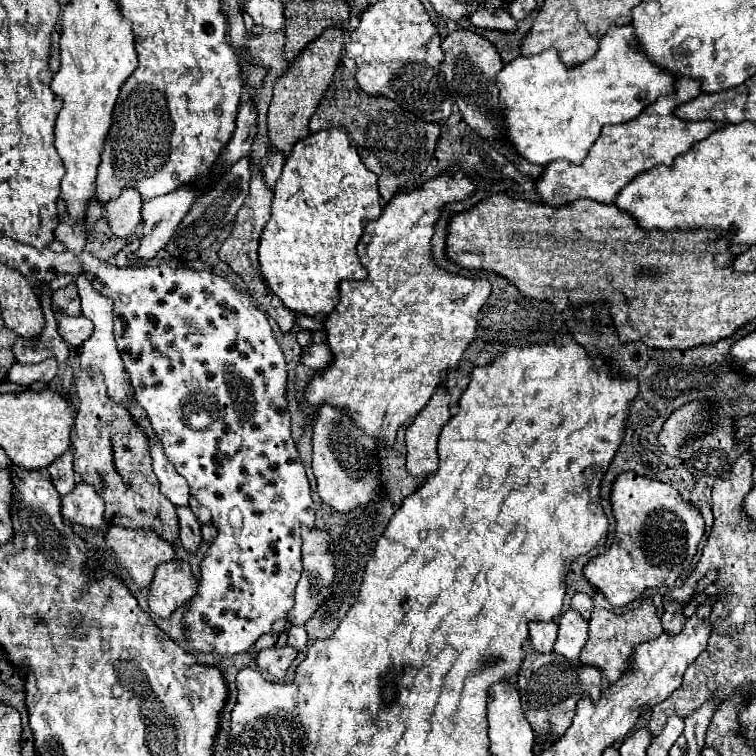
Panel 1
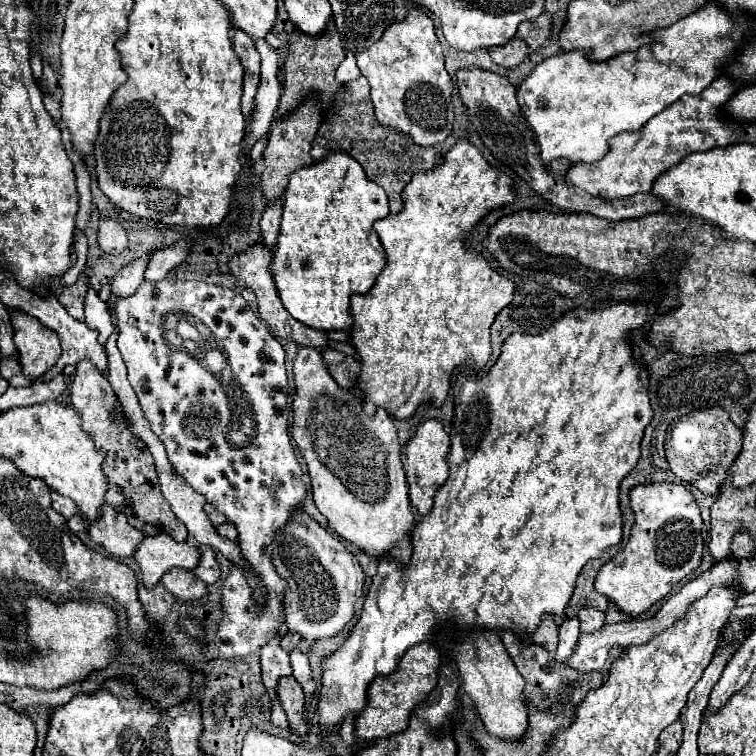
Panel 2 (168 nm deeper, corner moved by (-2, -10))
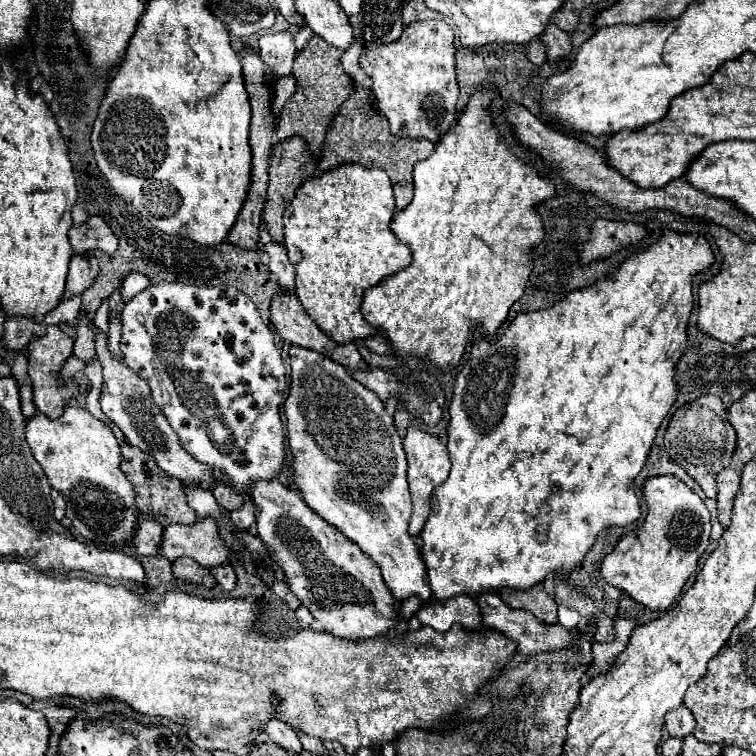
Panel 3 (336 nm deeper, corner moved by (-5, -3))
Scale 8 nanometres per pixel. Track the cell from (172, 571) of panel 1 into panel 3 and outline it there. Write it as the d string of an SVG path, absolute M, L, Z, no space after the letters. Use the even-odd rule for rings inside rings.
M177 558L173 562L173 574L179 580L193 582L193 584L201 584L205 588L213 588L215 586L215 578L209 574L209 570L203 568L201 564L197 564L191 558Z

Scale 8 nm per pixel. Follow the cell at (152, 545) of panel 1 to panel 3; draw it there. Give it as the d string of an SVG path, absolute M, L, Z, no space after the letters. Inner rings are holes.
M203 518L197 520L193 526L167 526L163 530L159 554L171 562L181 556L189 556L201 566L213 568L217 564L229 562L231 550L219 538L219 528L215 520Z

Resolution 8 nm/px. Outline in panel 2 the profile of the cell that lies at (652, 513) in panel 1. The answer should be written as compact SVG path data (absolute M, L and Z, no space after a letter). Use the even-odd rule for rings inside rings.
M676 483L638 485L630 491L630 505L636 517L630 541L620 553L616 553L608 563L600 567L594 587L598 593L606 595L612 603L616 603L624 613L638 617L646 613L654 603L664 599L686 575L698 569L704 553L704 539L702 539L700 509L694 501L694 495L684 485L676 485Z

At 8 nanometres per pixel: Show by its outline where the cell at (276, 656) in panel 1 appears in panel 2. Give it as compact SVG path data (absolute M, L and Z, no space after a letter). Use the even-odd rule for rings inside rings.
M284 677L280 681L278 687L278 699L288 715L290 721L290 729L292 733L296 733L298 737L306 737L308 735L308 725L304 723L302 711L304 711L304 693L300 683L294 677Z

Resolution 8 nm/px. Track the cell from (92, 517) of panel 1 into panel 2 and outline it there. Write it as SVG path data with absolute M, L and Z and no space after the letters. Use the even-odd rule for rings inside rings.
M110 505L104 507L102 519L88 527L88 533L94 543L102 545L114 557L132 557L138 541L146 537L142 531L130 527L126 515L118 513Z

